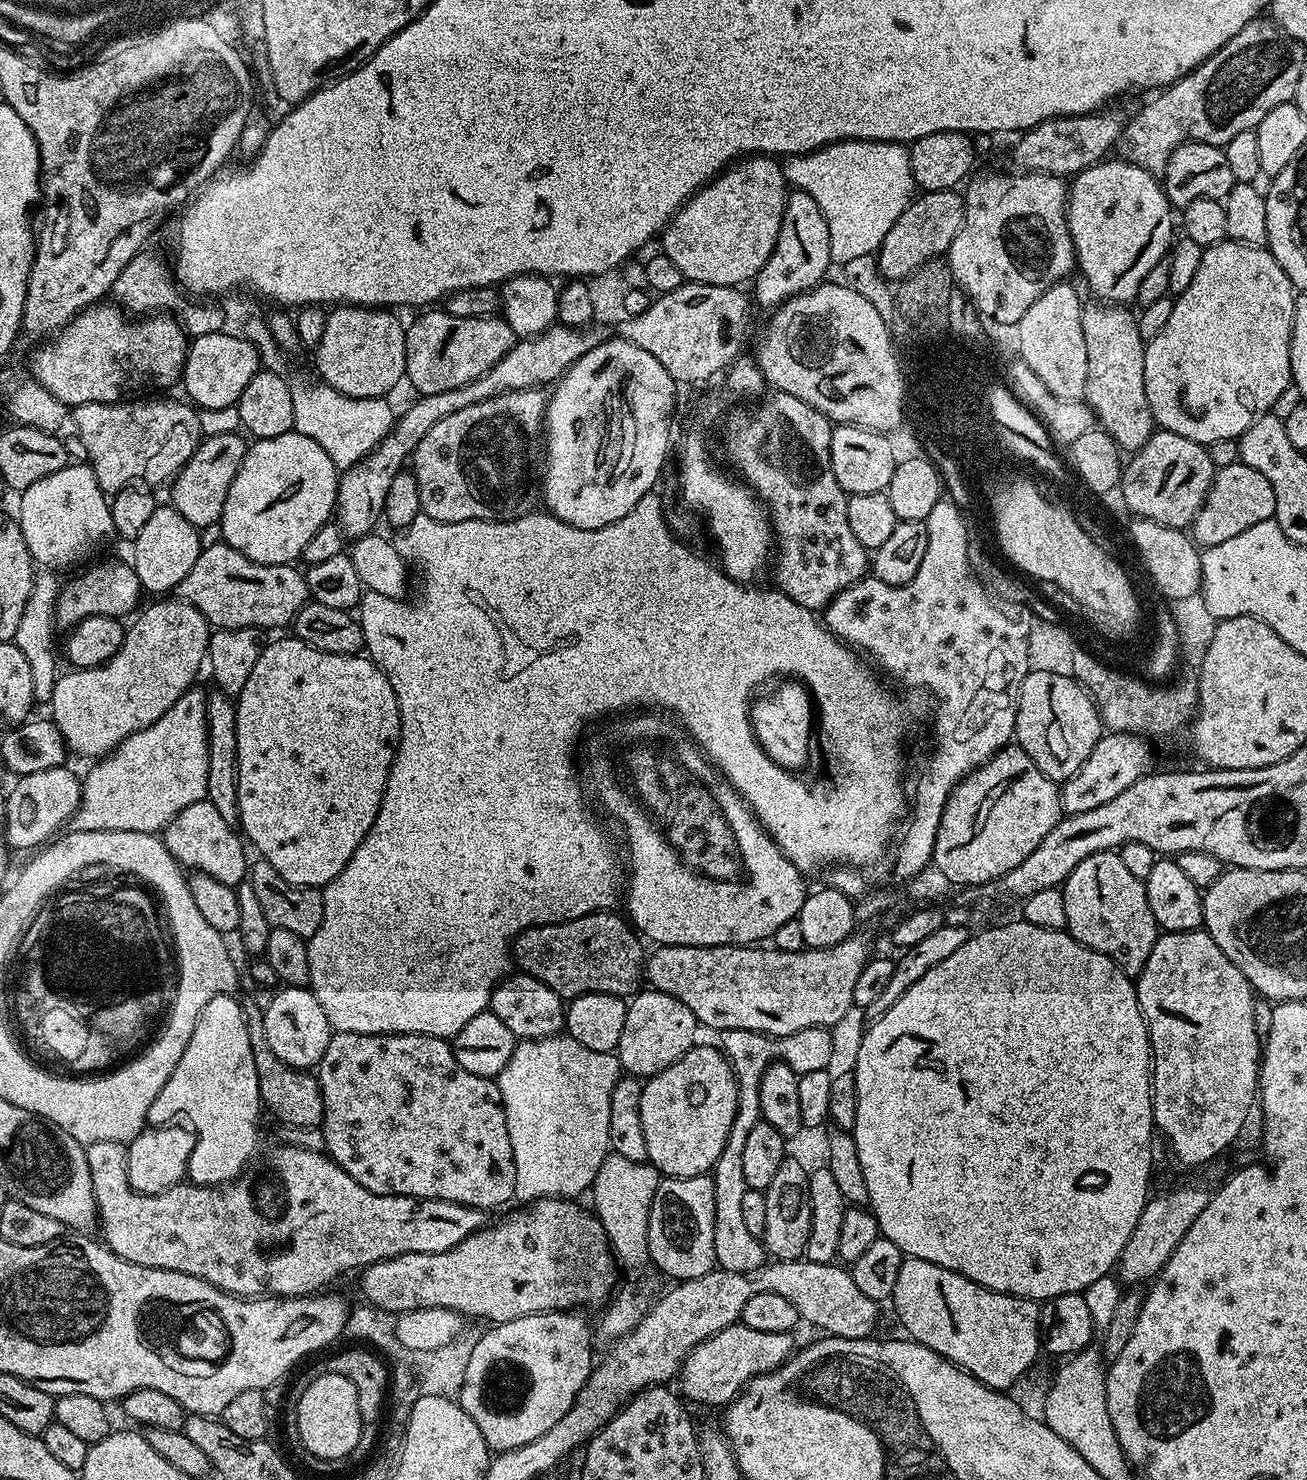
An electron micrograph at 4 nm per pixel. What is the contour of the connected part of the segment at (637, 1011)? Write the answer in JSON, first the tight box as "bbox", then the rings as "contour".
{"bbox":[615,990,697,1078],"contour":[[[640,990],[627,1001],[626,1023],[622,1026],[622,1038],[618,1038],[615,1053],[620,1058],[621,1069],[637,1078],[657,1076],[678,1058],[682,1058],[697,1043],[696,1015],[678,998],[665,992]]]}

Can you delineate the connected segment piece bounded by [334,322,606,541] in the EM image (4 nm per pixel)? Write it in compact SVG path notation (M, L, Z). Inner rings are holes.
M559 322L547 328L537 336L526 336L517 339L512 349L491 368L485 376L474 382L466 382L466 386L458 386L454 390L442 390L442 394L420 396L405 410L395 417L391 430L382 438L382 442L366 458L358 461L354 467L343 469L340 485L336 491L335 523L339 524L349 541L360 536L373 535L372 528L381 519L386 502L386 490L390 490L390 482L405 467L412 452L430 434L430 430L442 418L454 414L458 410L466 410L466 406L474 406L478 402L486 402L486 398L494 398L503 392L517 392L523 388L543 389L544 384L551 385L560 379L568 367L582 354L594 350L606 338L606 332L597 326L571 328Z

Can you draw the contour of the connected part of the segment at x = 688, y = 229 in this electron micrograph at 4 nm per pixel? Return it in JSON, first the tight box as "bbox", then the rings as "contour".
{"bbox":[662,154,790,288],"contour":[[[757,154],[743,157],[729,164],[720,175],[709,180],[703,188],[696,191],[696,193],[675,212],[671,220],[668,221],[668,227],[662,236],[662,241],[664,240],[664,248],[662,248],[663,255],[668,256],[670,262],[674,262],[674,266],[678,266],[678,270],[682,270],[685,281],[693,284],[713,284],[714,286],[735,288],[737,286],[744,286],[747,280],[748,283],[755,281],[756,276],[762,270],[762,266],[766,266],[766,262],[774,250],[774,242],[778,242],[778,230],[782,226],[782,214],[784,213],[786,202],[788,201],[789,191],[790,185],[788,181],[784,179],[781,161],[779,159]]]}

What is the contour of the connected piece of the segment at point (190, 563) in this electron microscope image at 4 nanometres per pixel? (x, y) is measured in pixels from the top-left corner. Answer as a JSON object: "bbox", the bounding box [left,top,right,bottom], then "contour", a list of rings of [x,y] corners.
{"bbox":[130,506,202,594],"contour":[[[158,506],[154,510],[154,514],[150,514],[150,519],[146,521],[146,526],[142,526],[142,530],[138,530],[136,539],[131,541],[132,557],[130,563],[132,569],[138,574],[138,582],[141,589],[145,593],[162,592],[158,594],[168,594],[171,588],[179,589],[183,585],[186,574],[190,574],[190,570],[194,570],[194,562],[198,562],[198,554],[202,547],[201,529],[196,528],[190,522],[186,522],[186,518],[182,518],[182,514],[178,514],[178,510],[171,506]]]}

